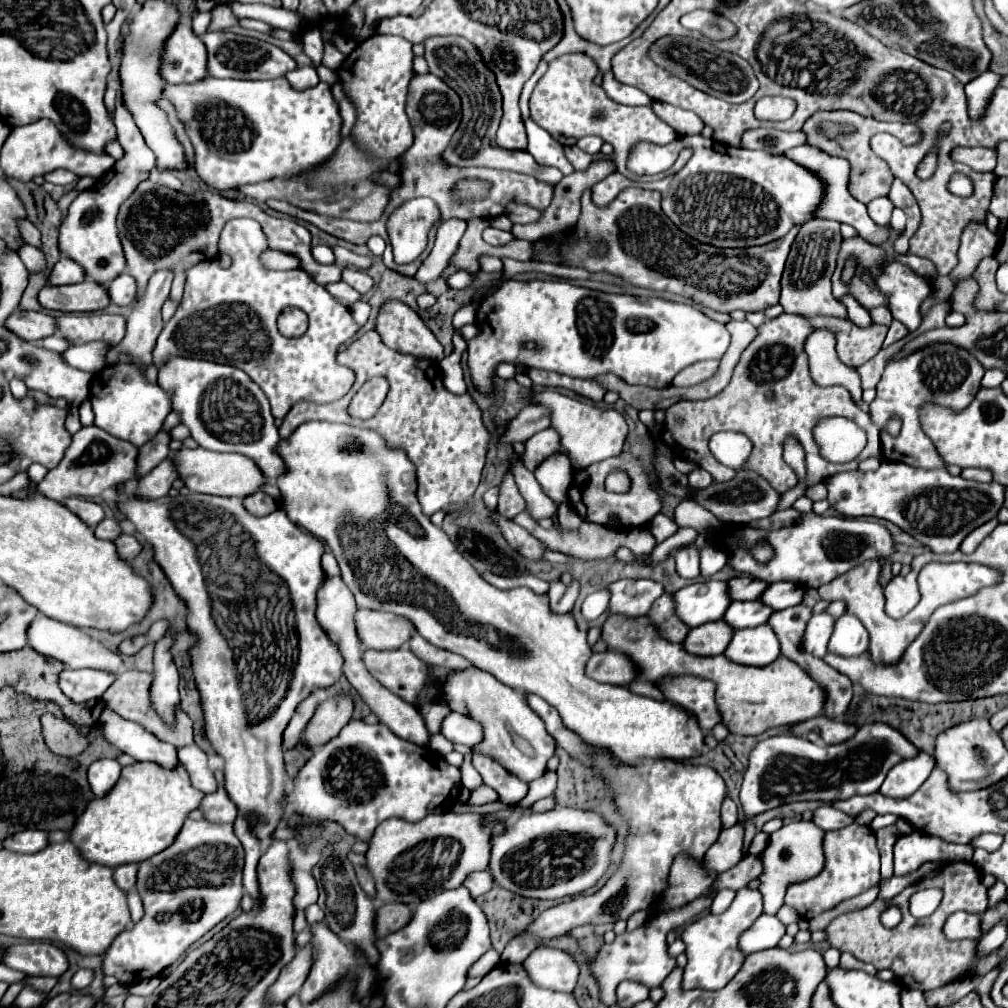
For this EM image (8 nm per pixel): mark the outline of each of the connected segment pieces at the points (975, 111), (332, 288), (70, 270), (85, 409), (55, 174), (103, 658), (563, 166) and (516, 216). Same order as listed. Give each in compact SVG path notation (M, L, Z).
M986 71L986 73L974 77L972 81L968 81L964 85L966 95L968 95L972 117L980 117L984 113L992 91L998 87L998 79L1000 79L1000 75L996 75L992 71Z
M328 283L328 285L324 285L324 287L326 287L326 291L328 291L338 303L342 303L344 307L352 307L352 305L360 299L360 293L354 291L352 287L348 287L346 283Z
M60 257L60 261L52 267L48 275L48 285L74 285L80 281L84 281L82 269L68 257Z
M86 399L79 406L79 416L82 426L90 426L94 422L94 413L92 411L89 399Z
M56 169L56 171L50 171L44 175L44 181L50 181L50 183L56 183L56 185L70 185L76 181L76 175L72 171L66 171L66 169Z
M40 615L40 617L36 617L36 621L28 629L28 633L30 633L28 637L30 637L32 649L36 649L38 653L42 653L46 657L54 657L54 659L62 661L66 669L98 669L98 671L106 671L112 675L118 675L122 671L122 659L118 653L106 649L104 645L90 639L86 633L82 633L80 629L76 629L72 625L66 625L66 623Z
M532 119L526 121L526 133L528 133L528 153L534 155L540 165L558 167L564 175L572 173L574 167L566 161L564 146L550 137L548 131L538 127Z
M508 205L506 215L510 217L512 223L532 223L536 221L542 213L532 209L532 207L522 207L522 205Z

